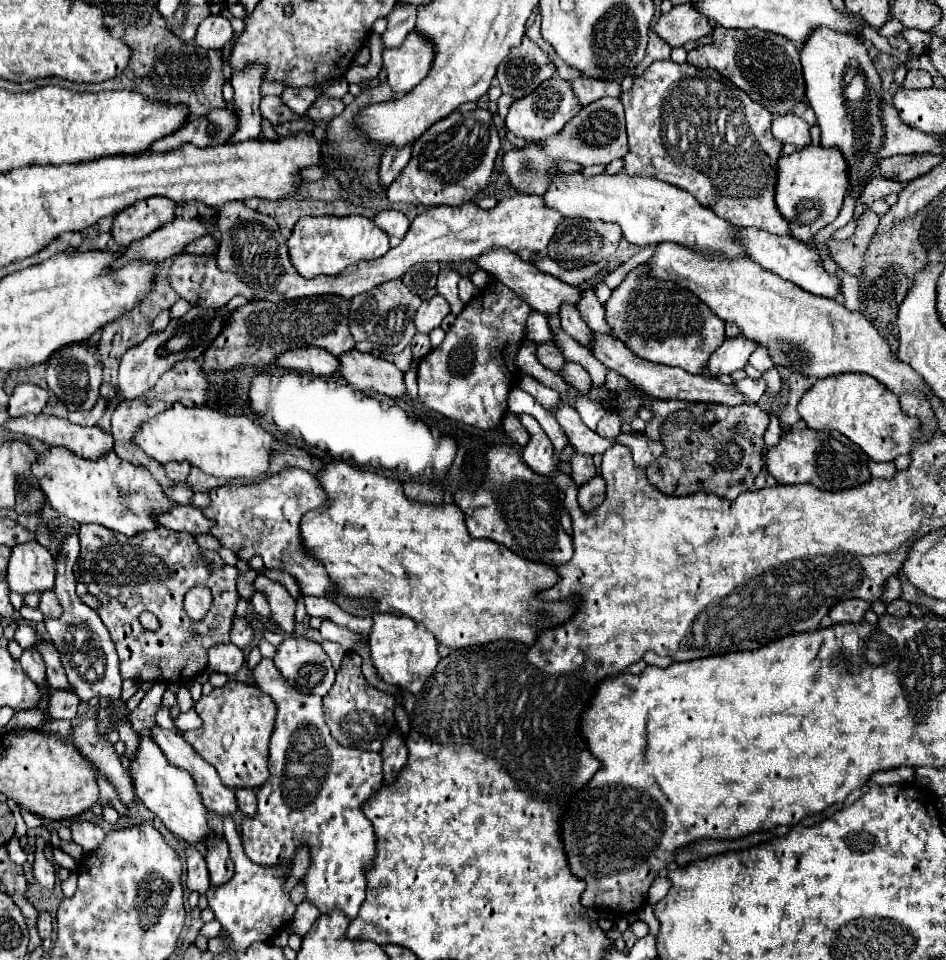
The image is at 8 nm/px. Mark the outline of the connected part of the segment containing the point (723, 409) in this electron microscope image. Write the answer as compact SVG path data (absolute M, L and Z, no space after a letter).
M714 404L710 412L710 436L682 436L678 442L668 440L666 454L646 470L648 482L668 496L706 492L736 500L742 492L754 490L754 478L764 466L762 448L768 422L768 412L758 404L748 404L748 408Z

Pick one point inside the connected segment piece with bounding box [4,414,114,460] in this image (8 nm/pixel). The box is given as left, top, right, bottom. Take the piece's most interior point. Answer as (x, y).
(85, 442)

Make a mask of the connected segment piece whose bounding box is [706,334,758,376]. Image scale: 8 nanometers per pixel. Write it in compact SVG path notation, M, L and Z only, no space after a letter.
M738 334L734 338L726 338L724 344L710 356L706 370L712 376L718 374L732 374L748 364L750 354L758 348L758 344L744 334Z

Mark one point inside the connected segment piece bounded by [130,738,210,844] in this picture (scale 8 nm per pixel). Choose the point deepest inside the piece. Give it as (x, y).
(168, 791)

